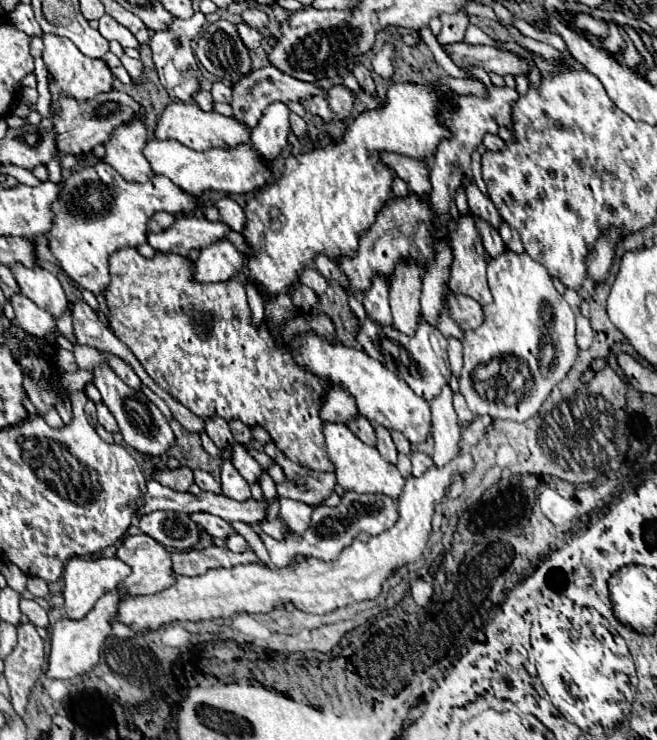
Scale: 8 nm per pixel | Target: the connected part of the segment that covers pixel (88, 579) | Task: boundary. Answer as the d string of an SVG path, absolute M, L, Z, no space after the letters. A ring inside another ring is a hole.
M71 558L69 564L65 566L65 574L63 574L63 584L65 584L63 598L65 598L67 618L81 620L105 592L113 590L129 574L131 574L131 568L125 562L121 562L119 558L99 558L99 560Z

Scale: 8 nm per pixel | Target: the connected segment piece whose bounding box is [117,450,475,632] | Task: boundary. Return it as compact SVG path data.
M461 452L455 460L451 460L447 466L443 468L431 468L427 470L423 476L415 478L407 478L407 484L405 484L405 490L399 498L399 520L397 524L379 534L379 536L371 536L371 540L367 542L359 542L357 538L351 542L351 546L347 546L341 556L337 560L331 560L331 562L323 562L319 558L305 558L301 562L295 562L295 564L289 564L285 568L269 568L269 566L261 566L261 564L245 564L245 566L233 566L233 568L215 568L215 570L207 570L205 574L201 576L177 576L175 582L165 588L163 592L159 594L153 594L153 596L135 596L135 598L125 598L121 600L121 606L119 606L119 616L117 620L131 626L133 630L141 632L145 628L149 630L157 630L169 622L185 622L185 620L191 620L191 622L199 622L199 620L211 620L211 618L231 618L233 614L241 614L241 612L247 612L247 614L261 614L261 612L271 612L277 604L293 604L295 608L303 610L303 612L311 612L311 614L327 614L335 608L341 608L341 606L349 606L353 602L359 602L359 600L371 600L371 598L377 598L381 594L381 586L383 582L399 568L411 564L411 562L417 562L421 556L423 556L423 550L427 546L427 540L429 540L429 534L431 534L431 518L433 518L433 512L435 512L435 504L449 492L449 486L453 482L455 476L463 476L465 472L471 472L475 468L475 460L471 456L471 452Z

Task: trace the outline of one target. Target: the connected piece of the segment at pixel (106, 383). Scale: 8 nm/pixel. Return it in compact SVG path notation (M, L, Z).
M107 366L95 368L95 380L93 380L93 384L99 388L99 392L103 396L103 402L107 404L109 412L115 416L115 420L119 424L119 432L123 434L123 440L129 446L133 446L137 452L151 454L151 456L167 456L169 454L169 450L175 446L175 434L173 434L167 418L159 412L159 408L155 404L151 404L147 400L145 394L139 394L137 390L129 388Z

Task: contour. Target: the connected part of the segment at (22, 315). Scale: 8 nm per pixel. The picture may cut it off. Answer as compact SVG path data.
M15 294L11 298L11 304L15 310L15 322L25 332L39 336L39 338L55 332L55 316L51 316L47 310L41 310L39 306L35 306L27 296Z

